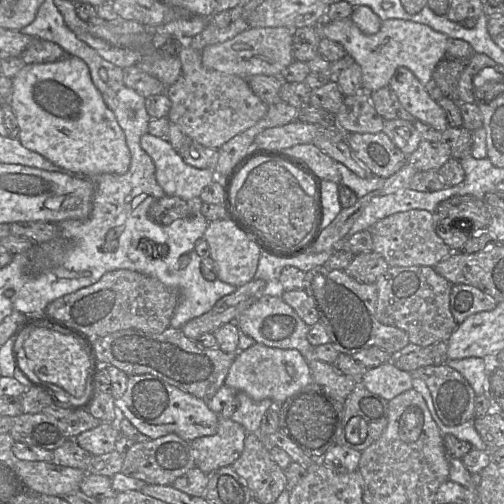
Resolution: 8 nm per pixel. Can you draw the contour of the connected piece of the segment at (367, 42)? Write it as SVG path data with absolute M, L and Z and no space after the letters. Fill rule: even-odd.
M351 18L326 20L320 24L321 37L340 43L346 54L361 67L362 90L367 94L389 86L390 79L398 67L406 67L425 85L432 79L436 65L447 56L449 37L431 27L397 18L382 21L376 34L363 33Z

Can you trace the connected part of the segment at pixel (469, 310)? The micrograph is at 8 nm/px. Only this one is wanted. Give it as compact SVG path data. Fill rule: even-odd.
M453 284L450 292L450 311L457 324L469 316L495 308L497 302L471 285Z

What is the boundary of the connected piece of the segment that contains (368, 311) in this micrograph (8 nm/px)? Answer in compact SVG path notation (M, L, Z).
M321 265L305 273L303 290L312 300L330 343L340 353L353 355L376 346L394 355L410 343L405 331L377 320L375 310L378 291L375 283L361 283L345 270L328 270Z

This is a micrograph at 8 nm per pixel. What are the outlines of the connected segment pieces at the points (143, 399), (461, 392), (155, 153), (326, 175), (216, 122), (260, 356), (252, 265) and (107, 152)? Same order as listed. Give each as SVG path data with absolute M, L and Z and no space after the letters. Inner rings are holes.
M152 374L128 376L126 391L122 397L115 399L115 406L119 417L127 418L142 434L150 439L157 439L173 433L183 440L191 442L196 438L214 435L219 424L218 415L208 407L207 401L170 385Z
M444 363L409 373L426 383L436 413L445 425L456 426L475 418L476 394L458 371Z
M145 133L140 139L142 149L155 165L158 184L167 196L197 202L202 190L216 178L212 169L198 169L186 164L166 138Z
M298 144L287 150L289 153L301 158L321 180L341 184L341 175L335 162L329 155L314 144Z
M188 43L181 45L177 56L182 70L177 81L166 88L171 101L167 117L188 138L205 147L219 149L266 115L268 105L251 90L245 78L204 67L201 53Z
M254 343L244 351L238 351L228 371L224 384L239 392L245 392L255 401L270 399L279 404L313 383L309 366L296 349L281 349Z
M226 218L208 222L203 239L209 246L210 257L215 263L219 280L239 287L254 279L261 252L232 221Z
M66 56L49 63L26 64L12 78L12 92L8 100L16 117L21 144L41 154L47 160L74 175L84 177L99 174L125 174L131 163L131 154L123 130L114 113L104 102L92 82L87 64L75 56Z

